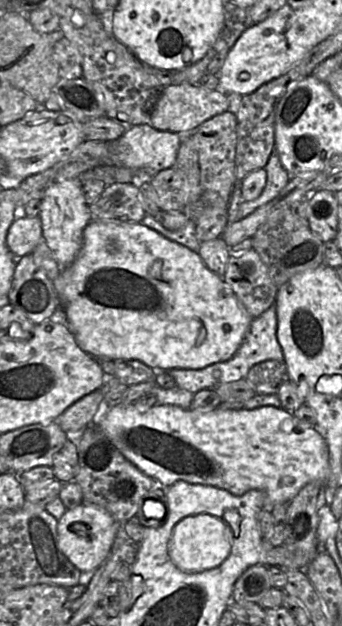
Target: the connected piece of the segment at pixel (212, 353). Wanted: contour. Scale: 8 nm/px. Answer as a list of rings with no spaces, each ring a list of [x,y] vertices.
[[[92,219],[83,231],[82,247],[76,259],[53,280],[53,283],[68,320],[67,326],[73,331],[78,345],[83,351],[96,359],[138,360],[156,371],[165,371],[201,369],[217,362],[226,361],[236,353],[242,344],[253,318],[242,307],[222,277],[207,268],[199,253],[167,239],[155,230],[143,225],[142,222]]]

